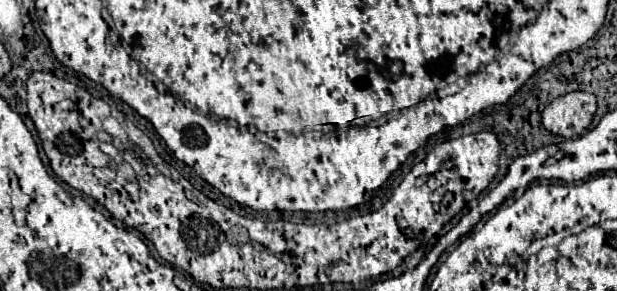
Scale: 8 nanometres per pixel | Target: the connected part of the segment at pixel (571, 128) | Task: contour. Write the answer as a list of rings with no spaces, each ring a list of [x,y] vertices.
[[[573,91],[551,101],[543,111],[543,127],[565,139],[581,135],[595,115],[595,95],[587,91]]]

